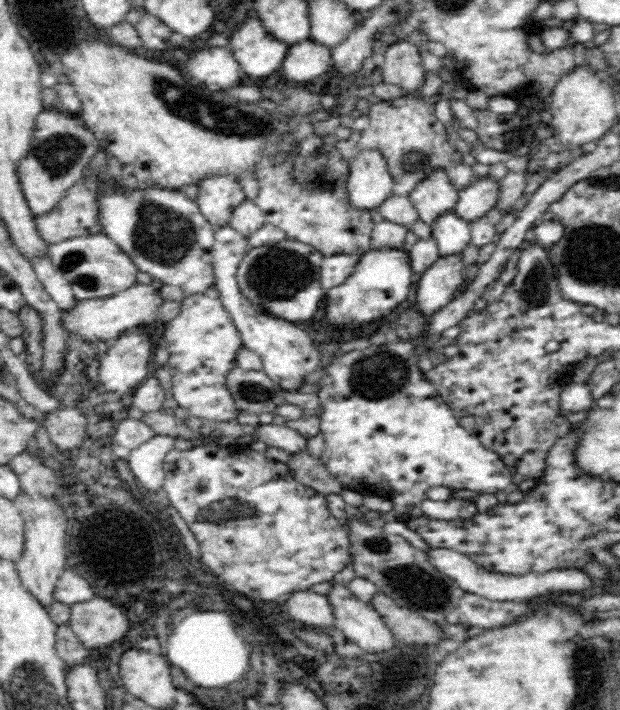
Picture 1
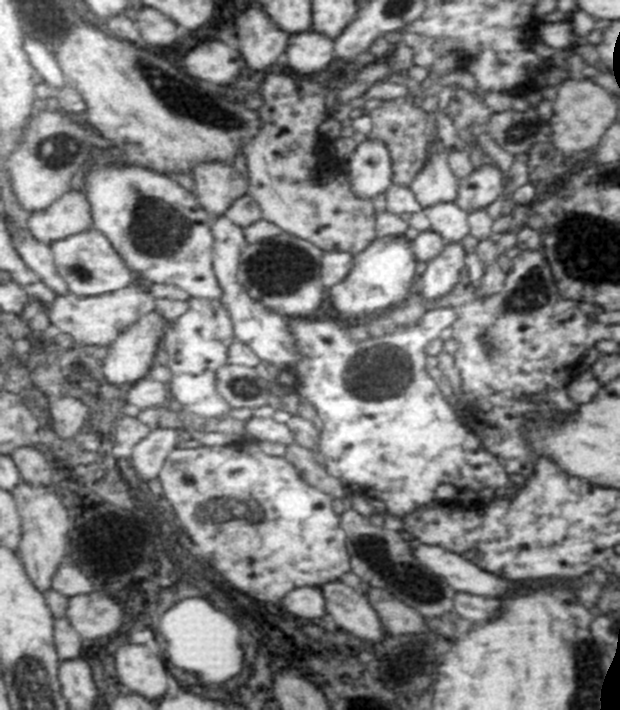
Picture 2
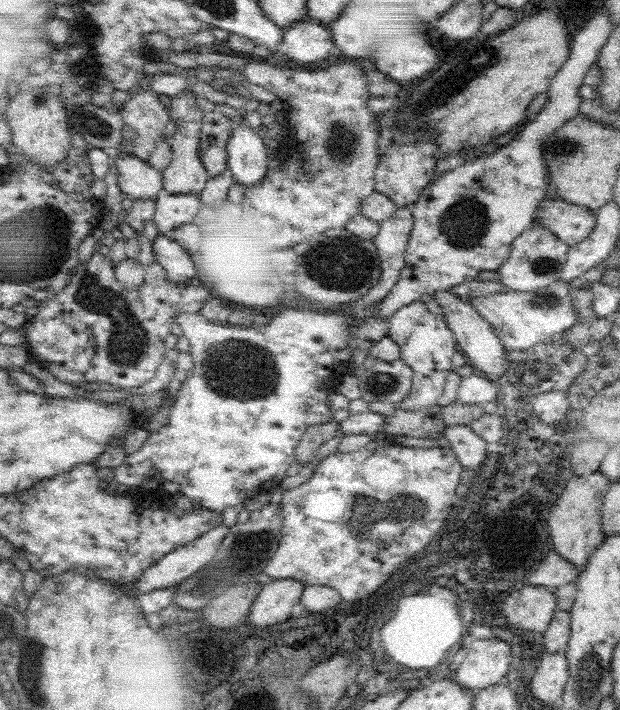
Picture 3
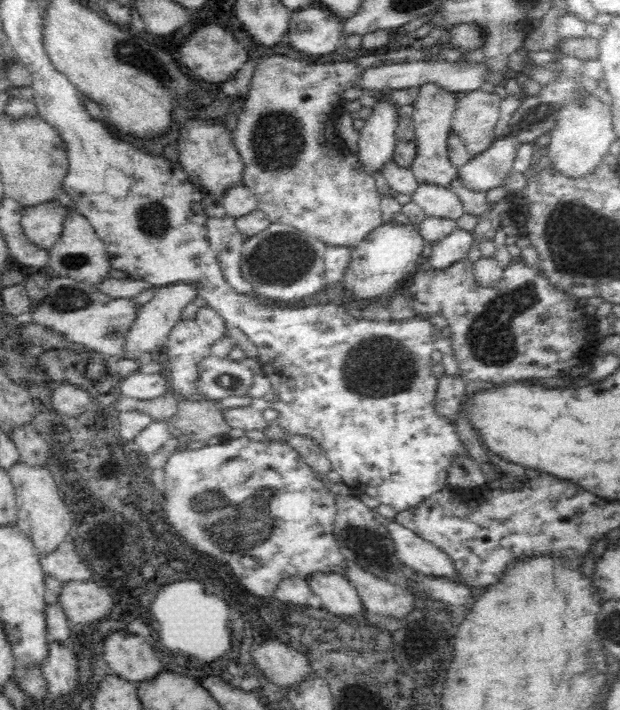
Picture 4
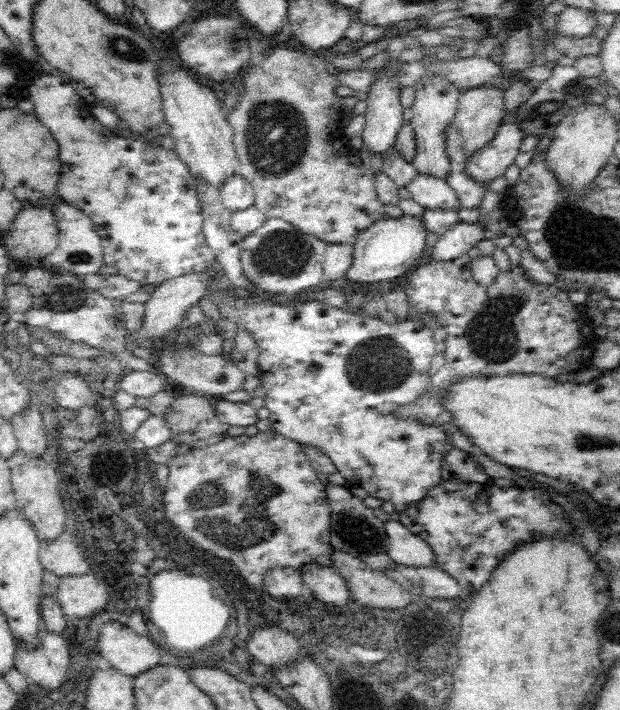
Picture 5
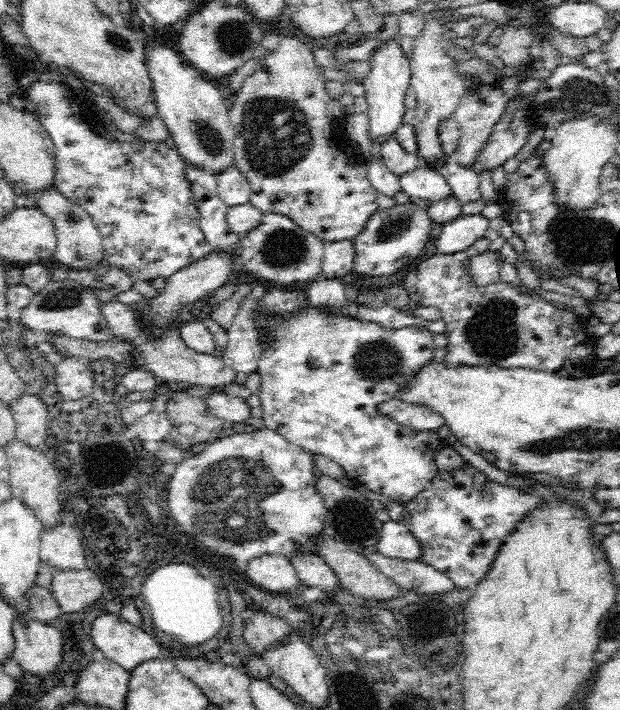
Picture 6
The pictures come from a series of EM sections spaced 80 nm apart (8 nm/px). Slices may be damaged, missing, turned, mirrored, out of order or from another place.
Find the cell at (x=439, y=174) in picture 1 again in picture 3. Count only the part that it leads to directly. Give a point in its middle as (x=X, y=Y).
(x=184, y=175)

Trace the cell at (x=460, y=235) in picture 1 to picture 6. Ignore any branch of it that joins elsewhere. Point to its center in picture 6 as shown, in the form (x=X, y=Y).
(x=427, y=183)

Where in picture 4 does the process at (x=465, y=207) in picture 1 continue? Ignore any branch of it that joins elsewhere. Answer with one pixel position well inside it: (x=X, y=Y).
(x=486, y=171)

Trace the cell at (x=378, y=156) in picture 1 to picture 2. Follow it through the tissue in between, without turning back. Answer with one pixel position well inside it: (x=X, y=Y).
(x=371, y=168)

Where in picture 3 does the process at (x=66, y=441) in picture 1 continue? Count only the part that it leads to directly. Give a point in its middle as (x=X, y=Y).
(x=550, y=408)

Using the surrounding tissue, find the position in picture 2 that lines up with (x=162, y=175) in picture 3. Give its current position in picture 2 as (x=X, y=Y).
(x=457, y=175)

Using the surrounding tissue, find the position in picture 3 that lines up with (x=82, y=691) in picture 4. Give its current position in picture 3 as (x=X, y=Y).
(x=537, y=691)

